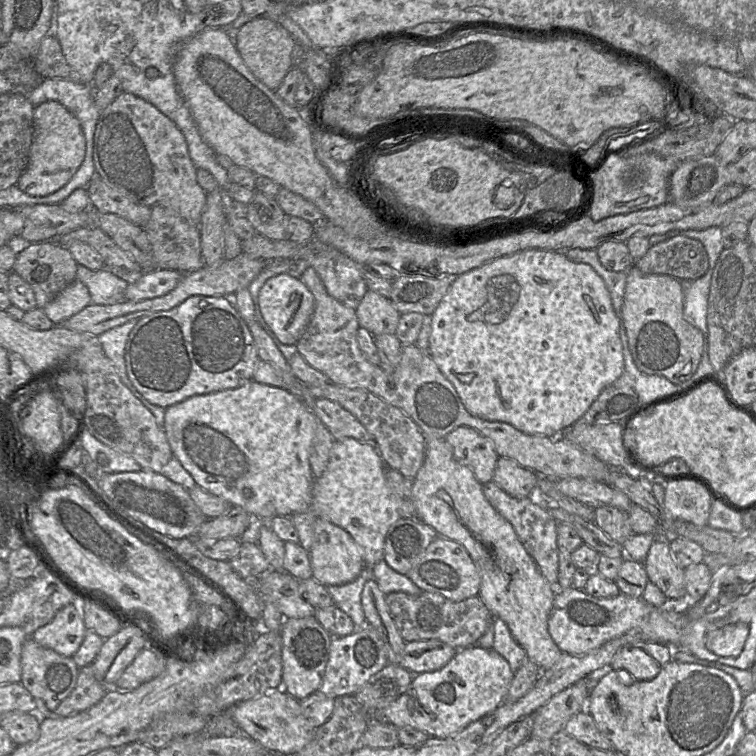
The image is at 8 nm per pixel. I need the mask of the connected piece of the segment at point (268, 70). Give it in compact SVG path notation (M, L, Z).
M257 17L242 25L235 32L236 48L248 69L269 89L276 91L288 71L293 67L293 51L296 41L278 22Z

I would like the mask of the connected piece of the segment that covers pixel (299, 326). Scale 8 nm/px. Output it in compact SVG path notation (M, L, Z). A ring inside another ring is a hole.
M279 274L266 281L259 293L262 316L285 345L296 345L308 326L315 309L315 299L311 291L294 274Z

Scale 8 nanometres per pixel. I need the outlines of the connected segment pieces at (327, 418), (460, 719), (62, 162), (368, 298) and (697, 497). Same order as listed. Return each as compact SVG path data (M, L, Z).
M316 398L313 401L313 412L329 429L335 440L354 438L375 446L374 436L339 403L326 398Z
M469 646L457 650L456 655L443 668L415 674L407 691L397 700L383 708L369 711L369 722L382 721L395 728L410 726L425 732L430 738L451 737L499 707L506 700L514 675L506 659L493 649Z
M57 101L43 102L34 107L29 159L16 185L30 196L50 195L70 181L82 164L85 153L86 141L79 120Z
M369 289L359 303L356 314L360 327L366 328L373 336L395 334L401 316L389 298Z
M666 480L663 509L676 519L698 526L707 525L712 497L696 480Z

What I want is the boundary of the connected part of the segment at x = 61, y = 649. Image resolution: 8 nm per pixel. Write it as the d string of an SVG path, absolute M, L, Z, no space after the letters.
M74 605L58 611L51 622L37 629L31 638L63 657L73 657L86 635L83 618Z

